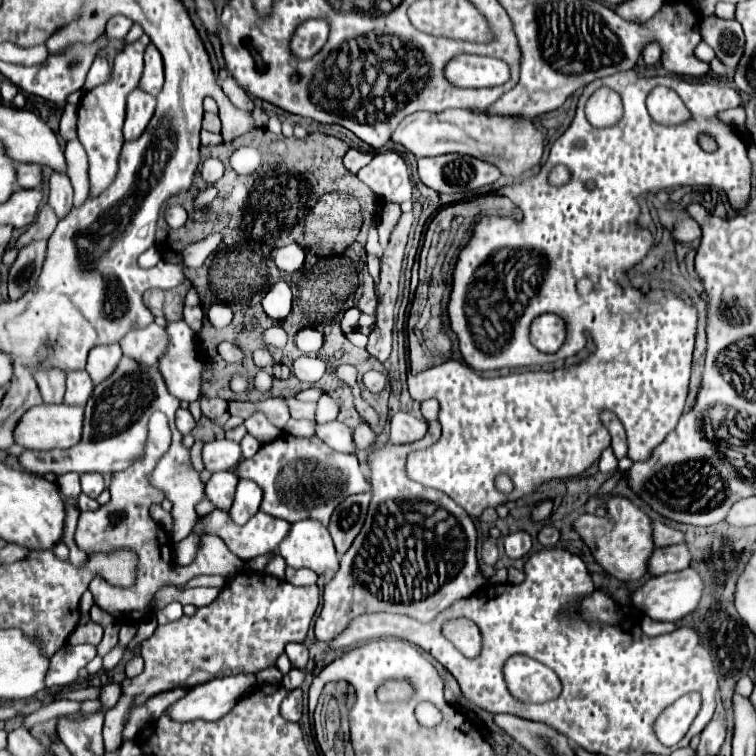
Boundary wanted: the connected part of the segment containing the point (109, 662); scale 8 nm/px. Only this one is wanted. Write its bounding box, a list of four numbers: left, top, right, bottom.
[103,646,123,670]

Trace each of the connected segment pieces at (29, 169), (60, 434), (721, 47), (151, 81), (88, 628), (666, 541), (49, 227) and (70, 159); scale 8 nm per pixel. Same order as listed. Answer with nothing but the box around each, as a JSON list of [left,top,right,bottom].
[[15,164,41,188],[15,404,83,450],[701,16,745,68],[139,44,163,96],[69,621,103,646],[653,522,683,548],[17,202,59,248],[65,140,89,204]]

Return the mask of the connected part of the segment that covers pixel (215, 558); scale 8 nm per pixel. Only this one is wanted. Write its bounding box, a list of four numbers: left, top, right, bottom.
[75,412,245,622]

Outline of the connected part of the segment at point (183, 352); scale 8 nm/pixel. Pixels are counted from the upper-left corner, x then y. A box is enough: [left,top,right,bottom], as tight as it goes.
[159,320,203,402]

